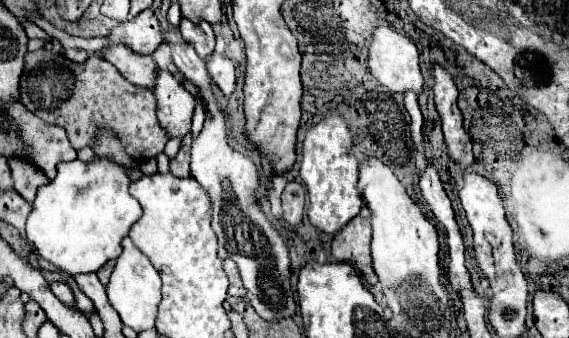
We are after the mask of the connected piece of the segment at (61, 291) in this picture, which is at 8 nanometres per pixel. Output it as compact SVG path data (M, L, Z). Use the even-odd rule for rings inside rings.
M52 282L52 284L50 284L50 288L52 288L52 292L56 294L56 298L58 298L58 300L62 300L62 302L66 302L66 304L72 304L72 302L74 302L72 290L70 290L64 282Z

